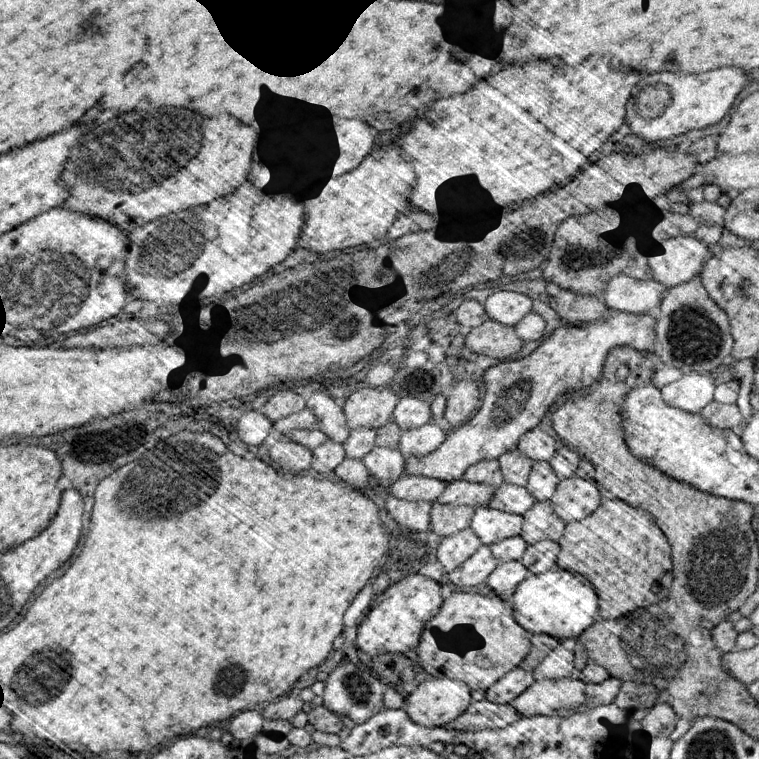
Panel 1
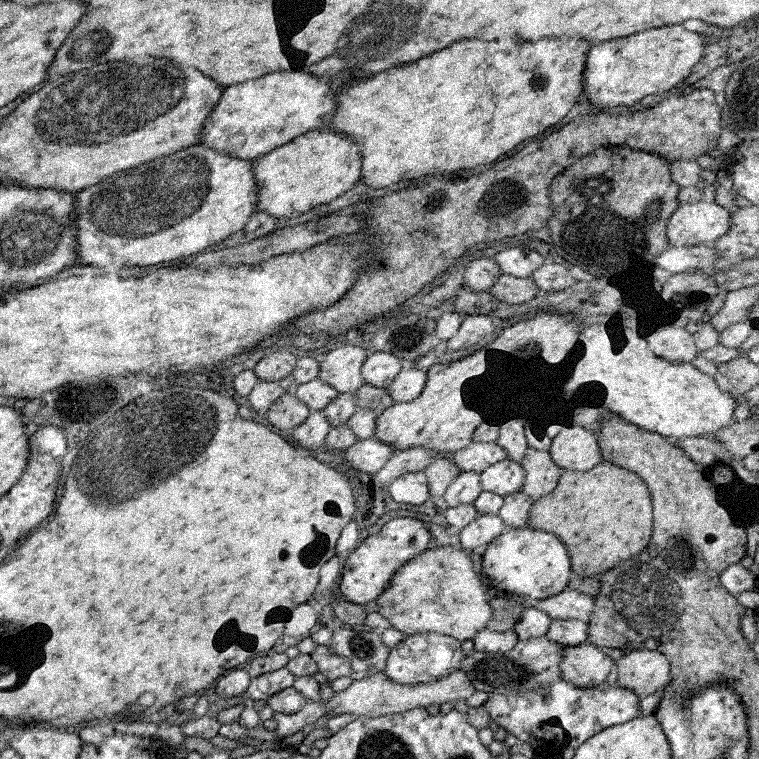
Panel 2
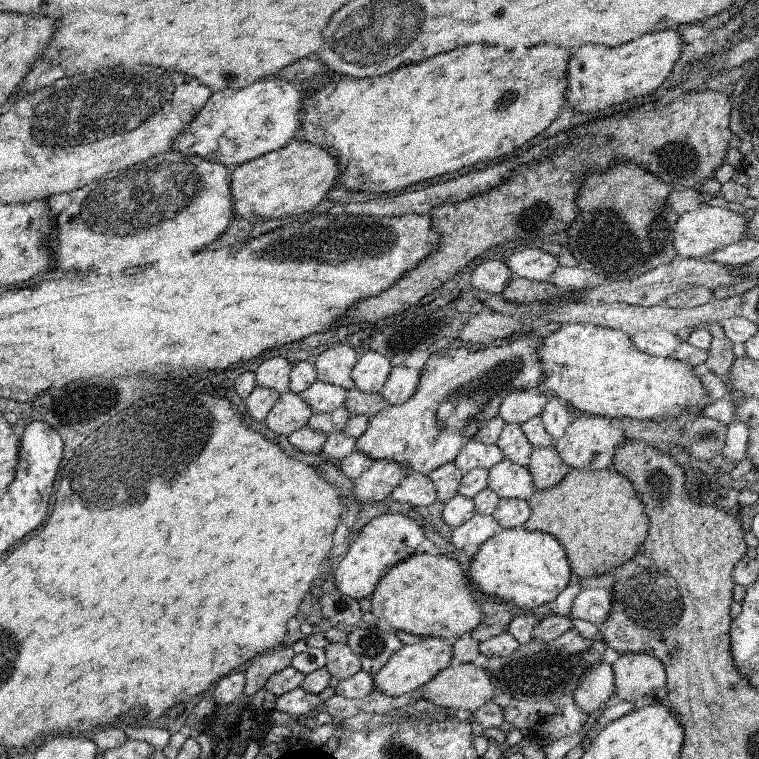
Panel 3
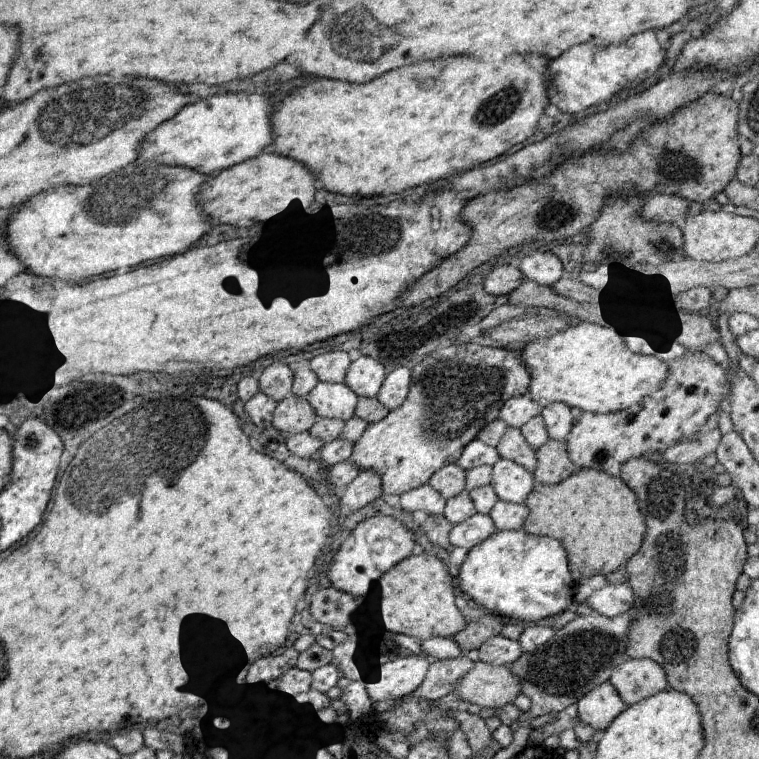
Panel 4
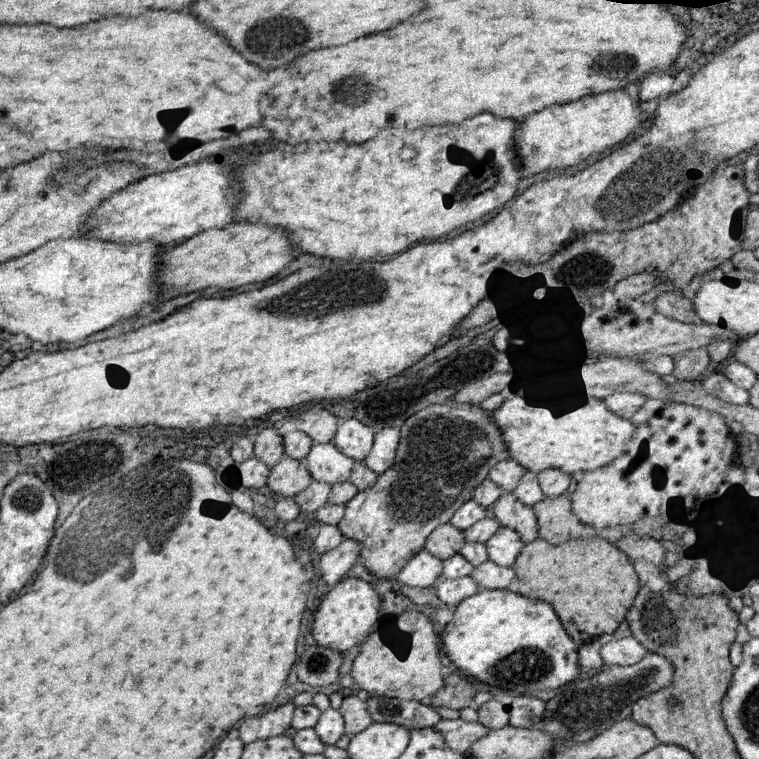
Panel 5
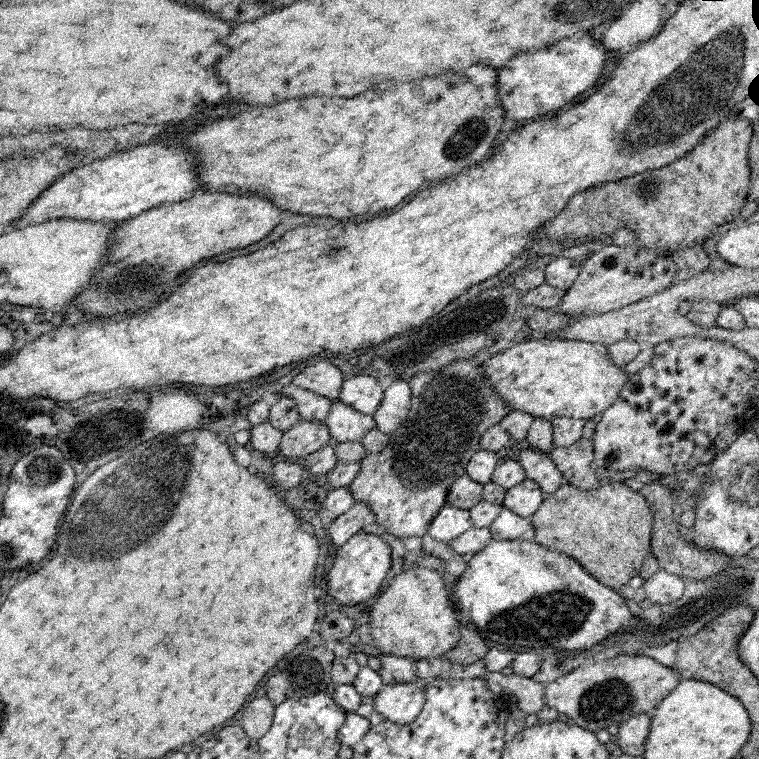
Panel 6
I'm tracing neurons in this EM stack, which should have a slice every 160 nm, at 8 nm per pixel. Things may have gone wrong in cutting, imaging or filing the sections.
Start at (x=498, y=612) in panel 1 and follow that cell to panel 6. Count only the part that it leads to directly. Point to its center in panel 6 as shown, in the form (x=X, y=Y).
(x=412, y=619)

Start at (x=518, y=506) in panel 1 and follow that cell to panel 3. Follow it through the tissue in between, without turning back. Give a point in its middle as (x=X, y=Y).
(x=476, y=455)

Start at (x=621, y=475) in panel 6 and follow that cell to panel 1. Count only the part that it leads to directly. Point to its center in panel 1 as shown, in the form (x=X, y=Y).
(x=539, y=524)

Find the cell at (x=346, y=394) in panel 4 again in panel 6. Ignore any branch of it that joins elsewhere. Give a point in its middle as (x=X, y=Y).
(x=345, y=425)

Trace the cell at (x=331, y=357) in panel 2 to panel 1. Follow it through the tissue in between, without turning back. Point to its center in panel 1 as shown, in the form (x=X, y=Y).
(x=366, y=408)

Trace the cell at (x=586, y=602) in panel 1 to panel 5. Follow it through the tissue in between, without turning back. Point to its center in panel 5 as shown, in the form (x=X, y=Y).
(x=505, y=643)

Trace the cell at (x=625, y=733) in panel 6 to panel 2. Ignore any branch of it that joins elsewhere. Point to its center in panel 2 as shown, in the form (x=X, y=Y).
(x=583, y=666)

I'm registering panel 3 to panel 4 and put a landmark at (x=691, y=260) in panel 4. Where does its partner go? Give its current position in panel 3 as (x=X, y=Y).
(x=691, y=260)

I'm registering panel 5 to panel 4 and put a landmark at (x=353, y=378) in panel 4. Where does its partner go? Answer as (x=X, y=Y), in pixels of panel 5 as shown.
(x=347, y=437)

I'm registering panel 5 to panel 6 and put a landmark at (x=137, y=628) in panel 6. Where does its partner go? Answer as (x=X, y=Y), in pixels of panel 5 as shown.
(x=114, y=663)

